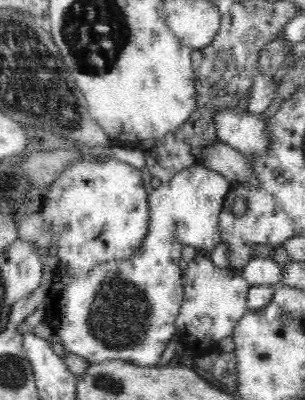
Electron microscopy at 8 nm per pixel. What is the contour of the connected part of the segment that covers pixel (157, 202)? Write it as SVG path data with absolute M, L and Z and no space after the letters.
M196 161L160 184L149 195L149 227L140 253L128 260L99 264L82 278L72 276L66 268L57 269L46 298L44 322L60 337L59 343L68 354L84 357L91 364L122 360L141 367L158 365L168 342L177 334L176 317L180 313L184 296L183 271L178 268L181 251L186 246L211 251L222 244L219 215L232 185L228 178Z

